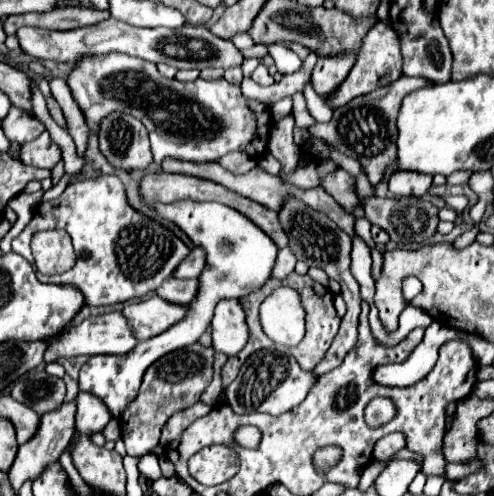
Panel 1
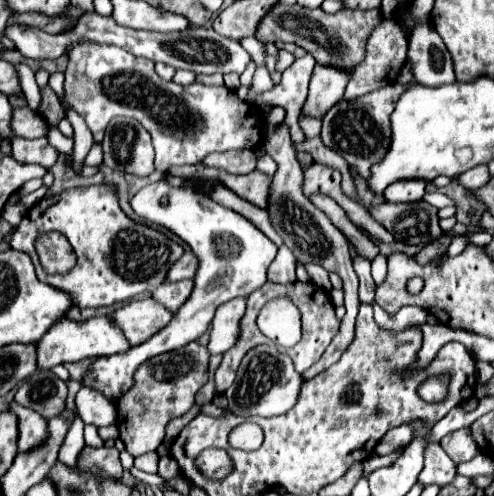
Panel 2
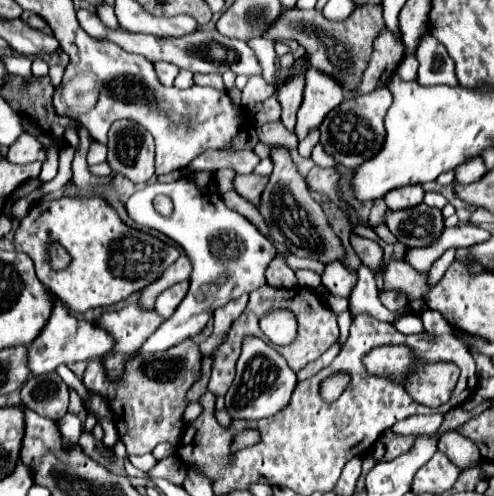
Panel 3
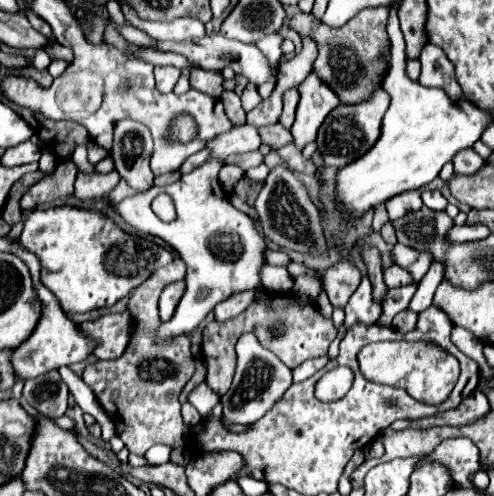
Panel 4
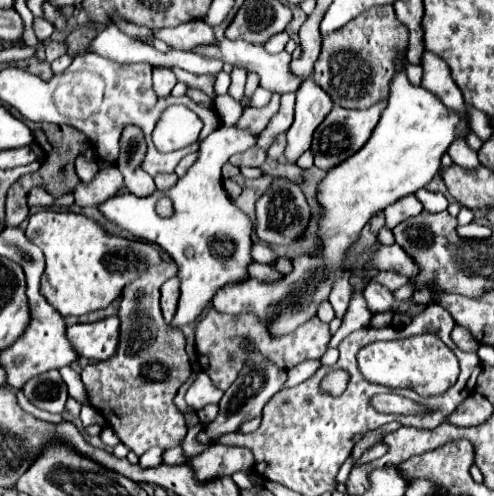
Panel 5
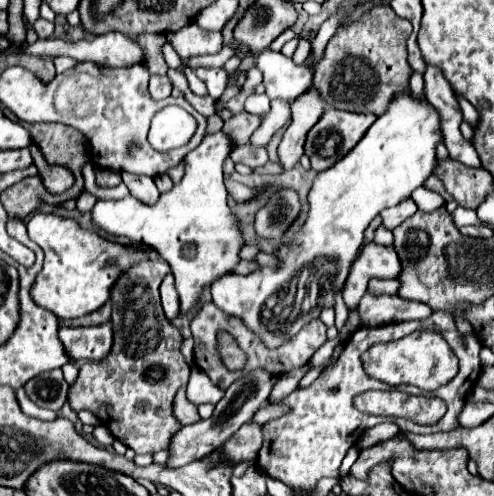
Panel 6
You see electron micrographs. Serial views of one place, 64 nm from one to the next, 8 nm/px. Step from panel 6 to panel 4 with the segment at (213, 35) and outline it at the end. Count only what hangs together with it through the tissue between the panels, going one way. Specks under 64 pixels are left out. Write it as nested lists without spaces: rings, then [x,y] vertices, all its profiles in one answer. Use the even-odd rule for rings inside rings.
[[[120,2],[120,8],[124,12],[126,24],[146,32],[154,40],[182,42],[182,40],[190,40],[190,38],[202,38],[206,34],[204,24],[200,20],[192,20],[190,16],[184,16],[180,20],[170,20],[170,22],[160,22],[160,20],[148,22],[148,20],[140,20],[136,16],[136,10],[128,2]]]

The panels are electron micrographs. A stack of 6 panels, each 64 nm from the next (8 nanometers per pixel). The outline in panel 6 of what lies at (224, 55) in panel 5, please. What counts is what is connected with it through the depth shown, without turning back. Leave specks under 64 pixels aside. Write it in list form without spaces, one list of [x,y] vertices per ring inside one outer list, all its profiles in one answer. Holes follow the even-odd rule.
[[[230,42],[234,48],[234,56],[244,60],[252,56],[256,60],[256,68],[264,74],[264,88],[270,100],[282,98],[288,102],[294,102],[302,92],[306,92],[312,86],[312,74],[304,66],[296,66],[292,58],[284,56],[282,52],[272,52],[272,50],[262,50],[262,52],[252,52],[248,50],[248,44],[240,42]]]

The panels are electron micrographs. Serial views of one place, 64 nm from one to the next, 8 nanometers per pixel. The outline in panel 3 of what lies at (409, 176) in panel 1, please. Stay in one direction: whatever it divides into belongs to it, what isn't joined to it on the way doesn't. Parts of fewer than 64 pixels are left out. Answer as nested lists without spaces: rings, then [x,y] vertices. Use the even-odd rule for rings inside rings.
[[[412,184],[412,186],[404,186],[404,188],[394,188],[392,192],[388,192],[388,196],[384,196],[384,202],[390,210],[412,208],[412,206],[422,202],[422,196],[424,196],[422,186]]]

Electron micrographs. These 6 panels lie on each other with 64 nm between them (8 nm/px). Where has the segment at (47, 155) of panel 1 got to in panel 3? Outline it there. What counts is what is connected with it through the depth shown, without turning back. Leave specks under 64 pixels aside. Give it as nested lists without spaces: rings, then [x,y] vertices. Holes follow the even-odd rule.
[[[24,134],[16,140],[16,144],[10,146],[6,158],[12,160],[14,164],[30,164],[30,162],[36,162],[36,160],[44,162],[46,160],[46,148],[34,136]]]

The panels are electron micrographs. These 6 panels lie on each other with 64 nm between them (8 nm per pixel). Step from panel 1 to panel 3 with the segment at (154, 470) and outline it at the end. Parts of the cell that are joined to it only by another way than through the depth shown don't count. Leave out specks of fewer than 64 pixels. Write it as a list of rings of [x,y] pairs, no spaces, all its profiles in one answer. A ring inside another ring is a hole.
[[[144,454],[144,456],[132,456],[130,462],[140,468],[140,470],[150,470],[152,466],[156,466],[156,458],[152,454]]]

